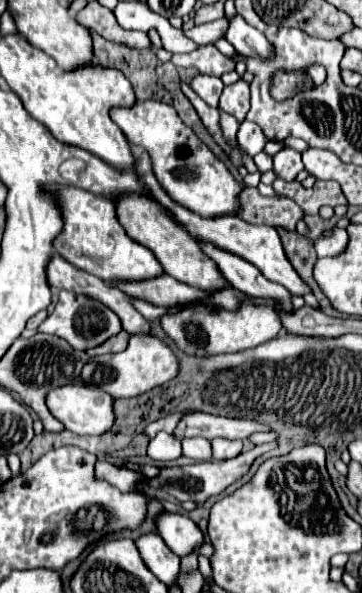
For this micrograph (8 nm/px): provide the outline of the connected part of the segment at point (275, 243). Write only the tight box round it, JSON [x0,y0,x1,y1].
[136,153,312,295]

